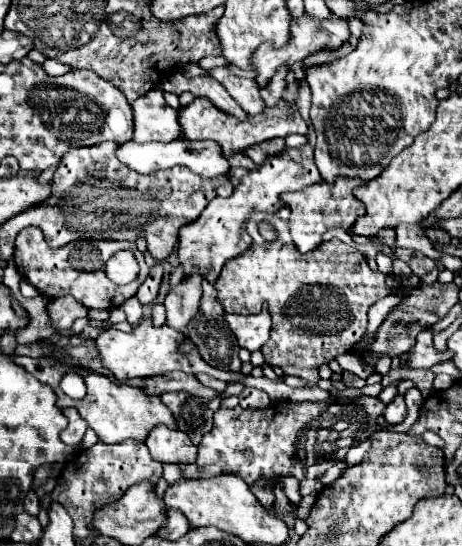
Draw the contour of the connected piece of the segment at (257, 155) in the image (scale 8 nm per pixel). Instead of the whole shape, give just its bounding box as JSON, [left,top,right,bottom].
[245,141,275,163]

